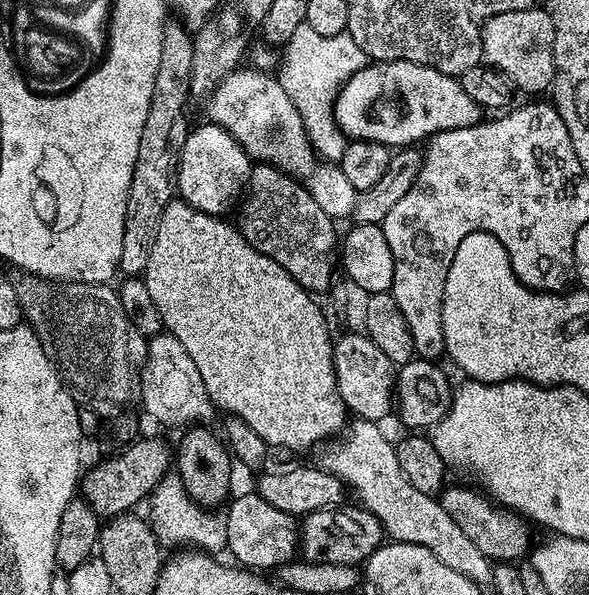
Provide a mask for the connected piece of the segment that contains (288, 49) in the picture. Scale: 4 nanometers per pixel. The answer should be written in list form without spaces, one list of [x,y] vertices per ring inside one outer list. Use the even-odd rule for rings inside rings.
[[[306,24],[294,28],[294,36],[290,36],[282,48],[276,70],[277,82],[282,84],[282,90],[298,108],[307,138],[323,163],[338,164],[345,152],[348,139],[335,120],[336,97],[346,80],[367,64],[367,55],[351,34],[345,32],[338,36],[321,36]]]

